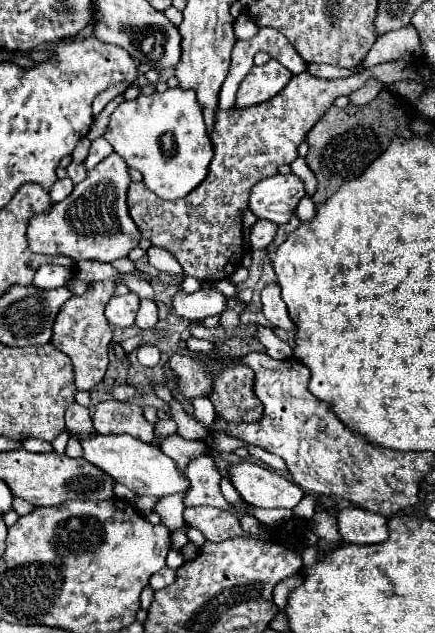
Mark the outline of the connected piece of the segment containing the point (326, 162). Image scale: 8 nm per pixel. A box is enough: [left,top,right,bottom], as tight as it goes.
[307,87,417,207]

